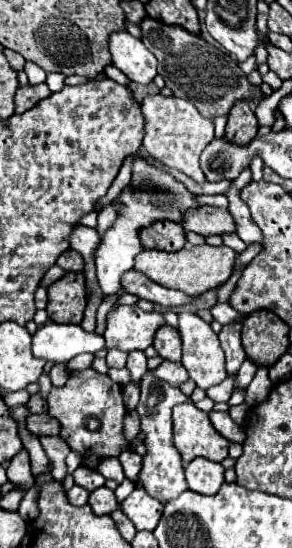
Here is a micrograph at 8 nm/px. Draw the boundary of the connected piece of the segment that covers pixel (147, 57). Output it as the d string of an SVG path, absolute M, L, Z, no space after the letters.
M115 32L109 40L113 66L117 66L131 82L151 84L157 76L157 58L145 44L129 32Z

